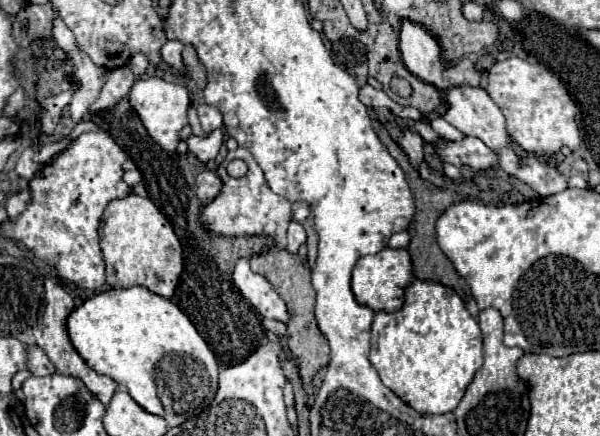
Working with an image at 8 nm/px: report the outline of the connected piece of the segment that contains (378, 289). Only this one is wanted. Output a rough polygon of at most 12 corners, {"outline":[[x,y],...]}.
{"outline":[[385,247],[353,269],[351,291],[375,313],[399,311],[407,251]]}

